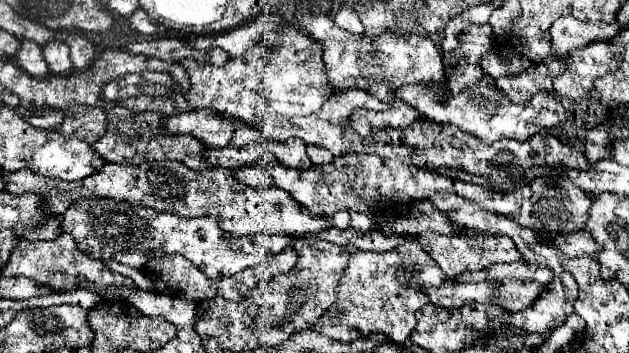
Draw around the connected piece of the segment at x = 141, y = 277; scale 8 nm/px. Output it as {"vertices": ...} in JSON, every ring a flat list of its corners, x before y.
{"vertices":[[102,259,102,263,106,263,106,267,112,267,112,271,116,271,116,273,120,273,124,277,130,277,138,289,154,291,154,281,144,271,138,271,138,269,132,269,128,265,122,265,116,259]]}

